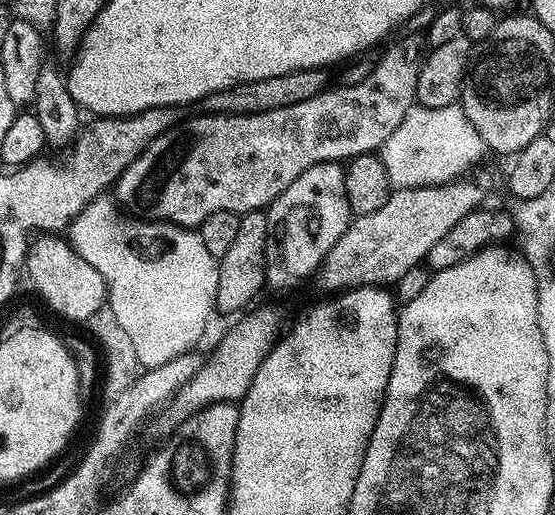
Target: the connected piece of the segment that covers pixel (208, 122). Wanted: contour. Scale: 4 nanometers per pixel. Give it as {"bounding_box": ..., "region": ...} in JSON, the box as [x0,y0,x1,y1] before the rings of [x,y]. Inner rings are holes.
{"bounding_box":[117,39,421,229],"region":[[[403,39],[389,48],[380,58],[369,77],[359,85],[342,87],[332,85],[327,90],[309,97],[309,101],[300,101],[298,105],[289,105],[273,109],[269,113],[252,115],[216,115],[198,113],[192,119],[176,122],[168,131],[162,131],[158,137],[144,149],[125,169],[118,181],[117,199],[128,207],[128,212],[139,210],[144,220],[161,223],[175,223],[178,227],[197,229],[209,217],[209,213],[218,211],[261,211],[270,207],[271,202],[305,169],[313,169],[322,163],[350,161],[359,155],[378,152],[383,143],[405,121],[405,113],[416,106],[417,64],[421,59],[419,43],[415,39]]]}

